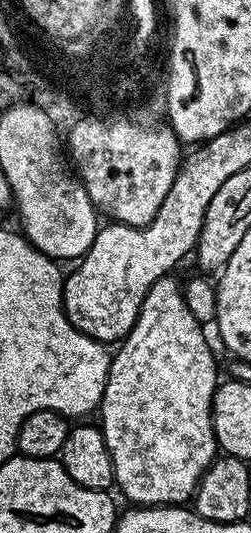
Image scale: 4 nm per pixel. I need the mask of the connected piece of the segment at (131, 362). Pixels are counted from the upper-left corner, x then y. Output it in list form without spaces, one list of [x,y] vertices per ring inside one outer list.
[[[167,275],[160,278],[159,281],[152,283],[147,297],[143,301],[142,309],[139,311],[135,325],[131,327],[130,333],[123,338],[117,346],[116,352],[110,358],[110,370],[108,379],[104,387],[100,414],[100,428],[104,439],[108,443],[108,451],[112,455],[114,464],[114,485],[122,488],[124,496],[138,507],[182,507],[193,498],[198,489],[200,479],[206,474],[206,469],[219,456],[218,440],[212,427],[212,403],[214,402],[214,393],[218,390],[220,376],[218,377],[218,361],[214,358],[214,353],[210,350],[210,345],[206,342],[206,333],[203,322],[198,321],[188,311],[188,303],[182,294],[182,285],[180,281],[174,278],[174,275]]]

